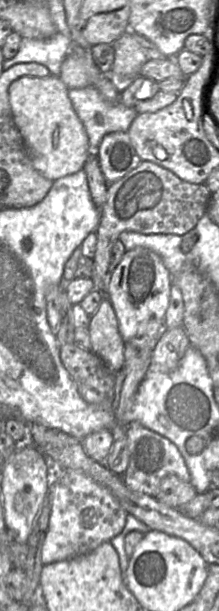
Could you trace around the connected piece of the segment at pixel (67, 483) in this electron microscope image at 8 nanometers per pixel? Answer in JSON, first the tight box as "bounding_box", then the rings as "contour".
{"bounding_box":[42,471,127,565],"contour":[[[67,471],[50,485],[52,509],[42,547],[44,565],[86,554],[120,534],[127,512],[104,487],[80,472]]]}

